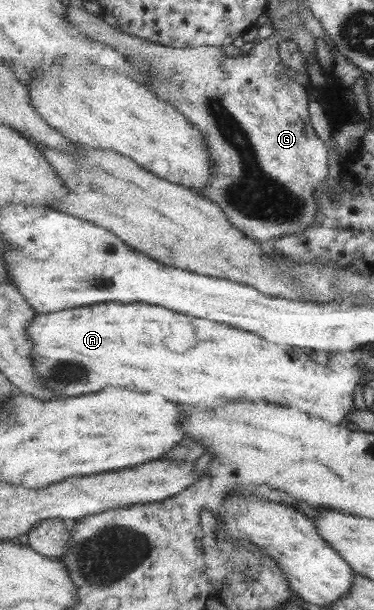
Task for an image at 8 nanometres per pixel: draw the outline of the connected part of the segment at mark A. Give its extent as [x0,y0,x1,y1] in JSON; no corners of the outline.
[27,302,358,425]

